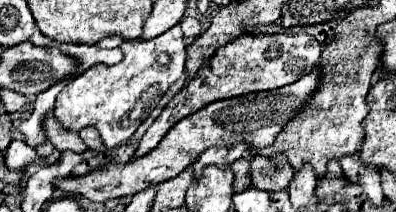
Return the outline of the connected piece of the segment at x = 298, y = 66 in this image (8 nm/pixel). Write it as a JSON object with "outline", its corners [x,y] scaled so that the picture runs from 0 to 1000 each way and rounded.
{"outline":[[[606,165],[591,193],[571,203],[545,241],[545,259],[520,297],[500,354],[465,410],[404,533],[404,552],[374,599],[364,627],[338,741],[359,741],[394,703],[394,684],[414,656],[424,608],[434,608],[449,571],[465,552],[495,533],[500,514],[520,505],[525,486],[540,486],[551,467],[576,467],[576,458],[601,458],[616,439],[646,439],[646,429],[682,429],[702,420],[717,401],[742,392],[747,373],[778,354],[803,278],[808,278],[808,203],[773,165]]]}

